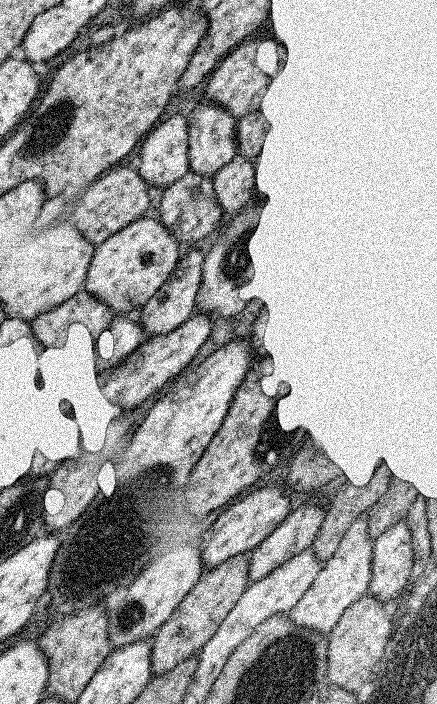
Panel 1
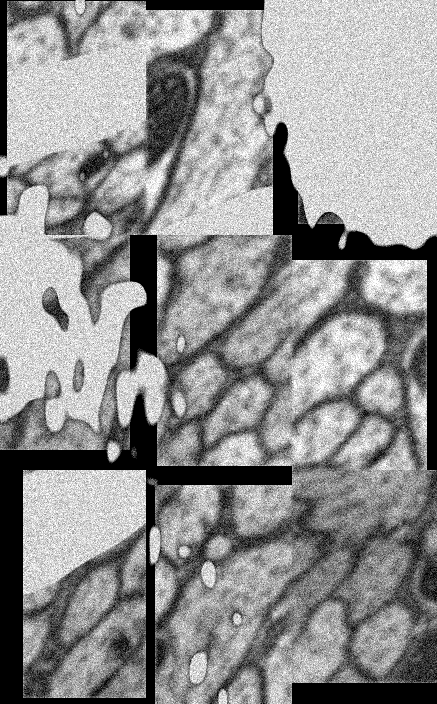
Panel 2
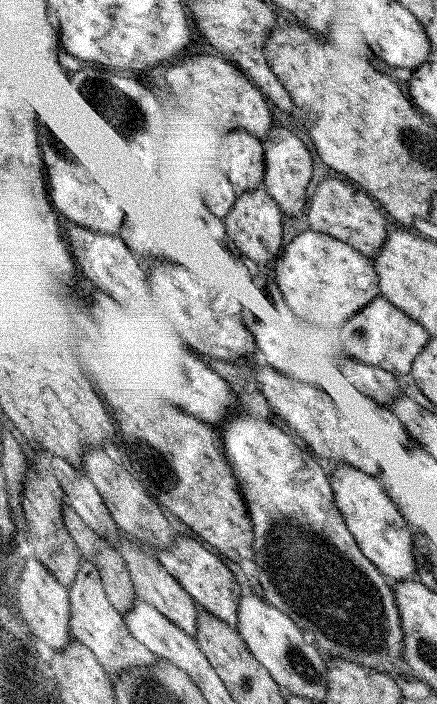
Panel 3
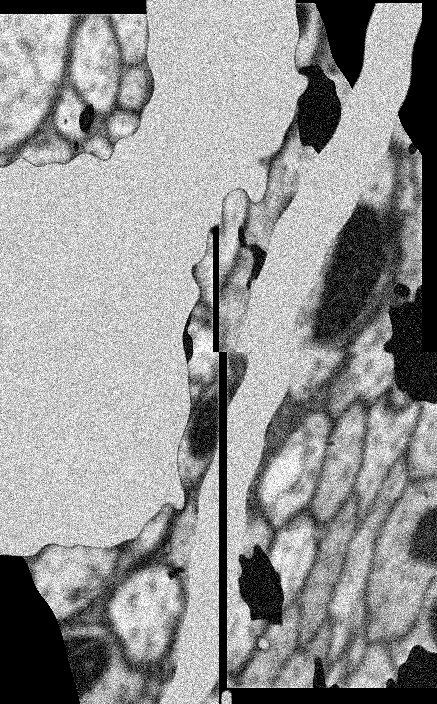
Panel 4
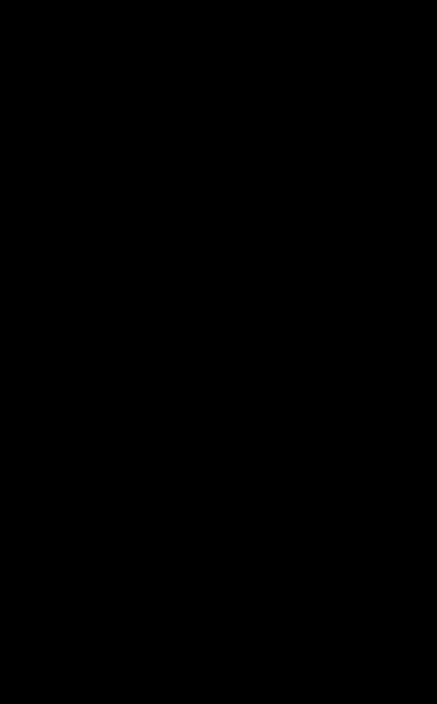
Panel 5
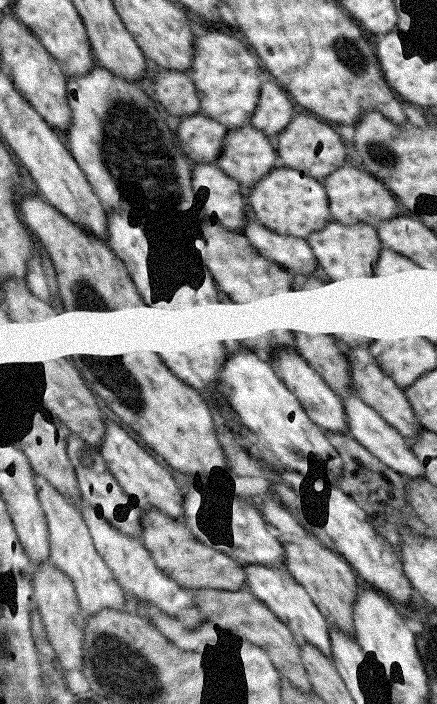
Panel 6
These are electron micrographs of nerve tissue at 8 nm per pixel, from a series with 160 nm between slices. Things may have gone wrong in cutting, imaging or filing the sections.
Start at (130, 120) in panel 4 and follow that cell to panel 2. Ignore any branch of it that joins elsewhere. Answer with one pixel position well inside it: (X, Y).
(373, 436)

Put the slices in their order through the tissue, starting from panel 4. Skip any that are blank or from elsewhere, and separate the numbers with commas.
4, 6, 1, 3, 2

